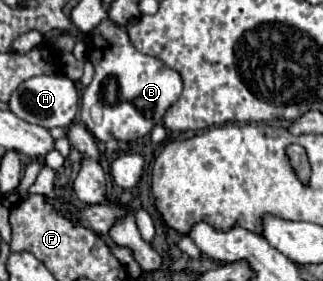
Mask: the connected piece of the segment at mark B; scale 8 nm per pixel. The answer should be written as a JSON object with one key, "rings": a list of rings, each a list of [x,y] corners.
{"rings":[[[103,20],[93,32],[91,32],[91,40],[87,44],[87,56],[89,60],[93,60],[95,66],[95,76],[91,80],[91,84],[85,88],[83,96],[81,96],[81,120],[85,124],[85,128],[99,140],[99,142],[109,142],[109,140],[137,140],[143,138],[145,134],[149,134],[153,130],[153,126],[157,126],[163,120],[163,114],[167,112],[167,108],[171,104],[177,102],[181,90],[183,90],[183,82],[177,70],[165,66],[163,62],[159,62],[159,58],[141,54],[131,42],[129,36],[123,28],[117,28],[113,24],[113,20]]]}

